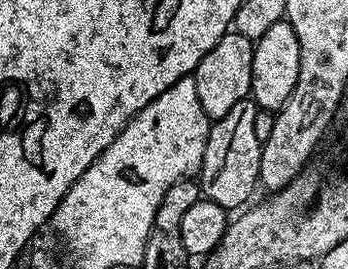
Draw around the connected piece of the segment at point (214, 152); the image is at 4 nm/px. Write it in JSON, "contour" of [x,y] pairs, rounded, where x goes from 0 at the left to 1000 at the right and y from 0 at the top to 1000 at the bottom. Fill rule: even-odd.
{"contour":[[[713,361],[681,375],[681,390],[670,390],[670,405],[647,420],[647,435],[606,457],[606,487],[595,498],[589,539],[589,584],[566,639],[580,736],[655,777],[687,777],[730,717],[744,680],[744,617],[756,565],[727,468],[727,446],[744,409],[730,368]]]}

